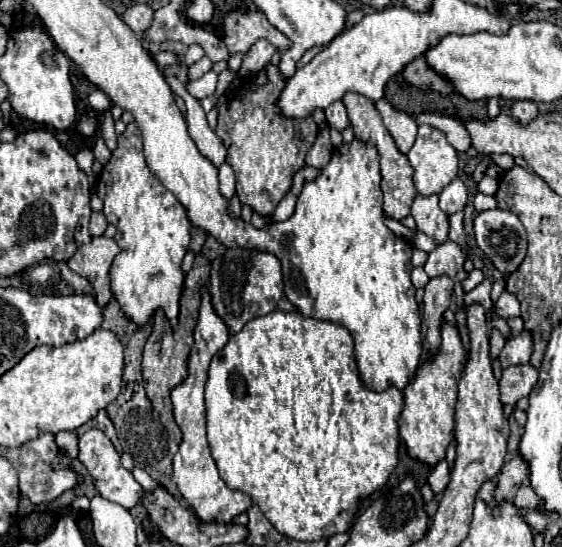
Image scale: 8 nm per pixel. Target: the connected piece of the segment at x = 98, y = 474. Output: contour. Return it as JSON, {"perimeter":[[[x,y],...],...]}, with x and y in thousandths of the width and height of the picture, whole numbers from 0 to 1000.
{"perimeter":[[[158,786],[158,790],[151,790],[151,793],[144,793],[141,797],[141,834],[137,834],[141,841],[144,841],[144,848],[158,859],[158,867],[162,867],[162,874],[165,874],[165,885],[169,885],[169,892],[176,896],[176,903],[183,907],[183,910],[190,910],[190,914],[198,914],[198,918],[208,918],[208,921],[215,921],[219,929],[237,929],[240,921],[247,921],[247,914],[251,914],[251,907],[254,907],[254,892],[251,892],[251,885],[233,870],[233,863],[230,859],[222,859],[219,852],[215,852],[215,845],[212,845],[212,830],[208,830],[208,823],[201,819],[201,812],[198,812],[198,804],[180,790],[180,786]]]}

